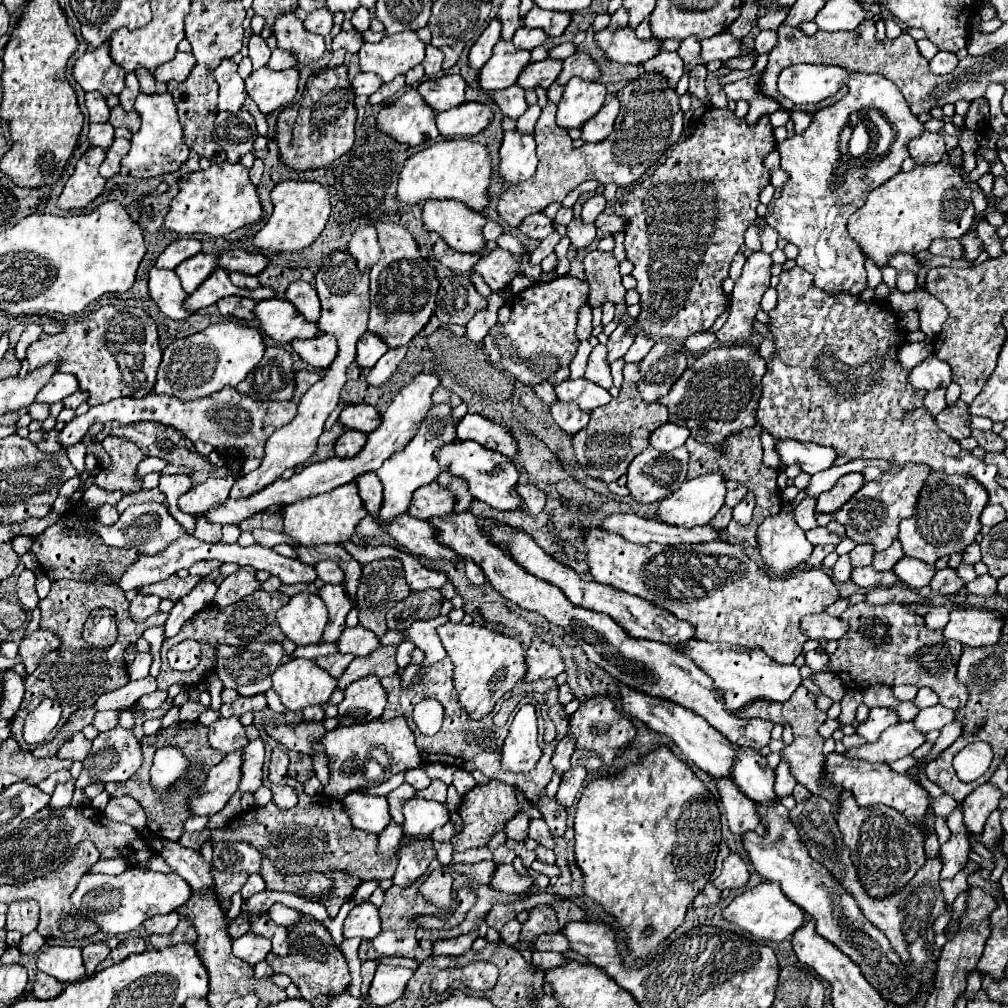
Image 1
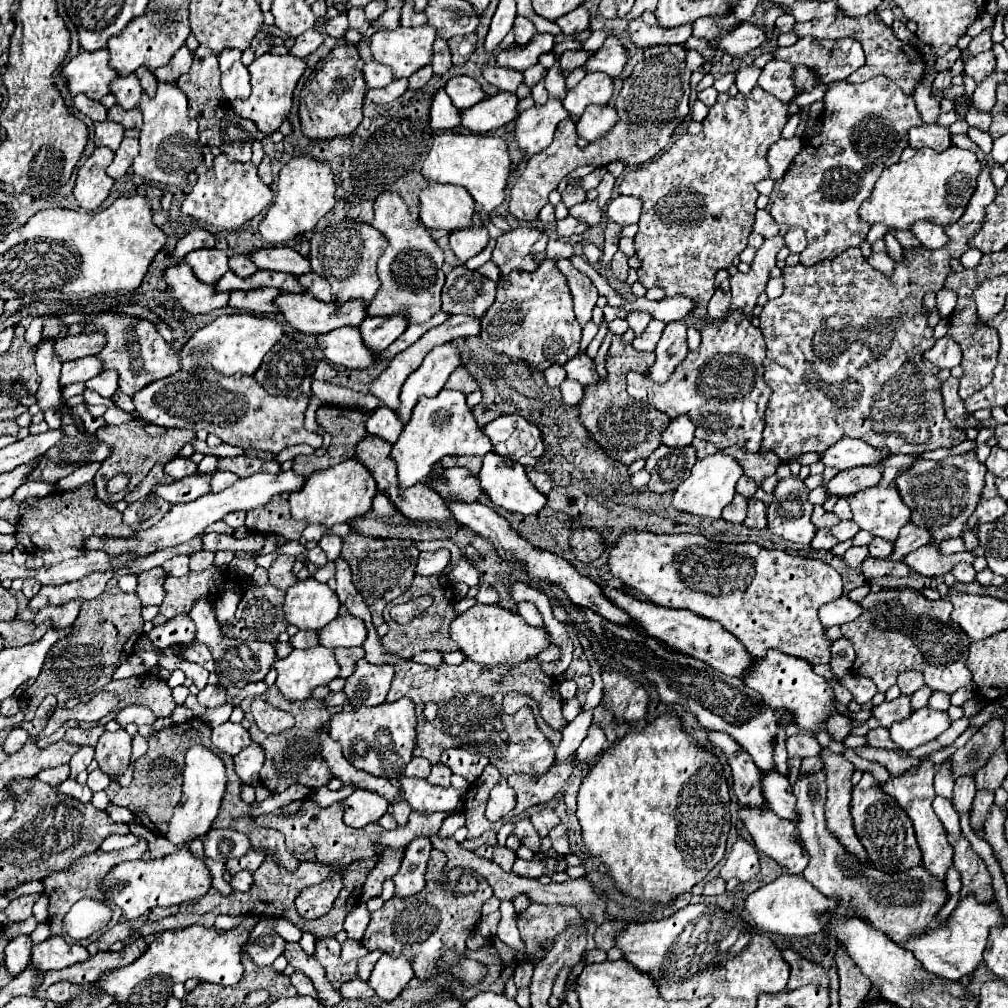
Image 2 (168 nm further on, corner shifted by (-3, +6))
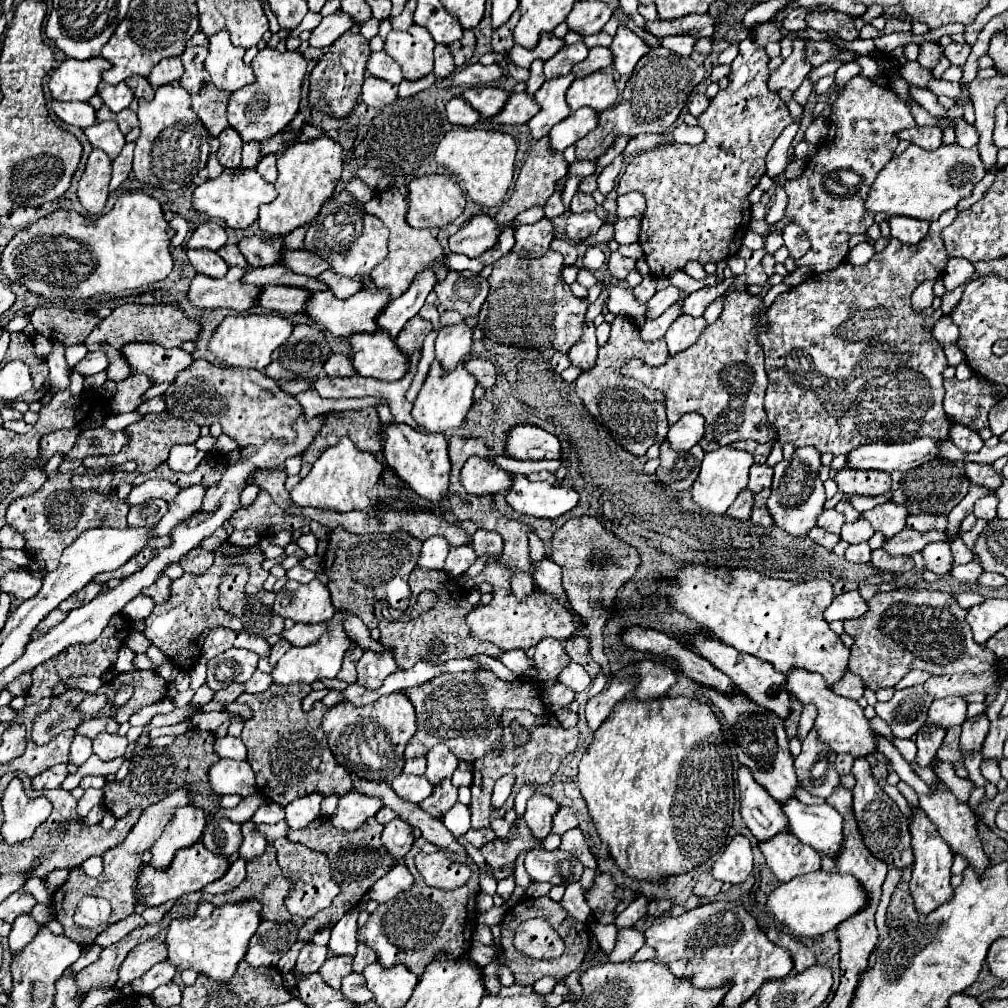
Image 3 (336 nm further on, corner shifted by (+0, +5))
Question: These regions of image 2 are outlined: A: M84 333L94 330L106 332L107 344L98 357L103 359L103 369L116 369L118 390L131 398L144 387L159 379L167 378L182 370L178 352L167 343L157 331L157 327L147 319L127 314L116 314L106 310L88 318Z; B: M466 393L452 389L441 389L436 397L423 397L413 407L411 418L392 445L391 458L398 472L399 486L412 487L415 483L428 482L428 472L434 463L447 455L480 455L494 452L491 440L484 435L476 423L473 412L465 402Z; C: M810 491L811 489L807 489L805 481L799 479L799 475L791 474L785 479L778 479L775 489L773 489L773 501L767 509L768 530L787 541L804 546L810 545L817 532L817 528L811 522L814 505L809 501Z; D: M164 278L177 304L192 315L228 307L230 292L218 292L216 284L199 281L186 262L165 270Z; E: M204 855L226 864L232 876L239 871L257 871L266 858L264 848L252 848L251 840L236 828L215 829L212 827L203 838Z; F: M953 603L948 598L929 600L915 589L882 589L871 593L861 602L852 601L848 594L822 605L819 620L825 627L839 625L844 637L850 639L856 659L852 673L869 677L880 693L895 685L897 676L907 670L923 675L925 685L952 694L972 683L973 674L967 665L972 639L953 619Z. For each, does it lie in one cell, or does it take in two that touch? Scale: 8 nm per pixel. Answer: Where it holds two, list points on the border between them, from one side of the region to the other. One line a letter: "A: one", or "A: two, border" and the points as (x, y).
A: one
B: one
C: one
D: one
E: two, border (252, 848), (241, 856), (231, 858), (226, 864)
F: two, border (860, 602), (859, 606), (862, 612), (853, 620), (840, 626)

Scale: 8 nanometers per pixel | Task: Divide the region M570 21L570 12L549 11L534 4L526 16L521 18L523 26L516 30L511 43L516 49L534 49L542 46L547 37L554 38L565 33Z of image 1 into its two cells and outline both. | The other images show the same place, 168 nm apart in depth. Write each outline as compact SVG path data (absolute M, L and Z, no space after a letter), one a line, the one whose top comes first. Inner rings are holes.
M533 5L532 9L521 18L521 24L528 28L540 28L545 31L546 36L558 37L565 33L566 27L570 24L570 12L549 11L540 9L537 5Z
M520 26L516 30L516 34L514 34L511 43L516 46L516 49L531 50L535 47L542 46L546 39L547 36L544 30Z

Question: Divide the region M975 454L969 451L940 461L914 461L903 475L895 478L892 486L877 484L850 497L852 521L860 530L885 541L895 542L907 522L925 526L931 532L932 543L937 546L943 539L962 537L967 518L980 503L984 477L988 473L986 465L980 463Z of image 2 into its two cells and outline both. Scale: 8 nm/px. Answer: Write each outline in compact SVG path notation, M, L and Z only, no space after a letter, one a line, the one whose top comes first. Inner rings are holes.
M969 451L940 461L914 461L903 475L894 480L900 499L911 510L910 522L925 526L931 532L932 543L937 546L943 539L962 537L967 518L980 503L984 477L988 472L975 454L975 451Z
M877 484L859 491L849 499L852 521L860 530L895 542L904 524L910 522L911 510L900 499L894 485Z

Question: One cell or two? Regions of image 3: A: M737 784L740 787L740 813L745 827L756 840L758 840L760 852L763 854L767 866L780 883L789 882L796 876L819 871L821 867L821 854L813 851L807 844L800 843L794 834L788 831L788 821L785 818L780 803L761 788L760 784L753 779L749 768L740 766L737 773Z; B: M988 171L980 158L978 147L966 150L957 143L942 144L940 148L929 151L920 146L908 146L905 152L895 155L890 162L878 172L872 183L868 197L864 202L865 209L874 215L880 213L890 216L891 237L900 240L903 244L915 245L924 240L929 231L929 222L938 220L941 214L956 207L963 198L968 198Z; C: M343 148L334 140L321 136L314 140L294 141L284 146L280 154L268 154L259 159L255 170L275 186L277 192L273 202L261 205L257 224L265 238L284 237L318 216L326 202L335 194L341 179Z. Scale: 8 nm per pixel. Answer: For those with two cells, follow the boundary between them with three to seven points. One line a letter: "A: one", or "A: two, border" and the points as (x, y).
A: two, border (787, 831), (780, 831), (770, 839), (764, 839), (759, 843)
B: two, border (890, 217), (892, 215), (907, 215), (924, 219), (928, 223)
C: two, border (278, 154), (276, 157), (277, 175), (276, 179), (272, 182)

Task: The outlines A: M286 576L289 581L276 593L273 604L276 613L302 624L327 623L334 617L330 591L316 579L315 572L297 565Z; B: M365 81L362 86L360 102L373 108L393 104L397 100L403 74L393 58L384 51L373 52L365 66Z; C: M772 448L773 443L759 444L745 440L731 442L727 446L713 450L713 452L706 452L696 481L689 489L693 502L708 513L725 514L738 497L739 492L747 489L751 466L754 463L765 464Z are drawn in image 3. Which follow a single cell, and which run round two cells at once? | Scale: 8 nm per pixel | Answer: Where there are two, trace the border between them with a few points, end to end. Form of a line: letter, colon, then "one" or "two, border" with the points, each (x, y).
A: two, border (315, 579), (306, 582), (300, 582), (295, 579), (289, 580)
B: two, border (366, 76), (380, 77), (392, 84), (398, 85)
C: two, border (728, 447), (745, 450), (754, 462)

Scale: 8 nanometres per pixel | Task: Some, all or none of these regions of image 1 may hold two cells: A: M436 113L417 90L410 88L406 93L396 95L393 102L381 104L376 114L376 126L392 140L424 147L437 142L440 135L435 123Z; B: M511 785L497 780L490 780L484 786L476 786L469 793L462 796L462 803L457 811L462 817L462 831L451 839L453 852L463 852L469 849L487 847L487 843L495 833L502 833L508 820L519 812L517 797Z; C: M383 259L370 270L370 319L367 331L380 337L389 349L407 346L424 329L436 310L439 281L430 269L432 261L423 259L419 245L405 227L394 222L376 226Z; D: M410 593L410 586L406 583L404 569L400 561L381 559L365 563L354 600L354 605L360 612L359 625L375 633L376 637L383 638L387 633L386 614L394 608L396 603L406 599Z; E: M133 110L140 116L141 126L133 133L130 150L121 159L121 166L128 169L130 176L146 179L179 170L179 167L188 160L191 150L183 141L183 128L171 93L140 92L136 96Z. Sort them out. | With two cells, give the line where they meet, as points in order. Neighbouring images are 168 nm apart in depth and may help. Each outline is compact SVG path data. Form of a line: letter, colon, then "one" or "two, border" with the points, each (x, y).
A: one
B: one
C: one
D: one
E: one

